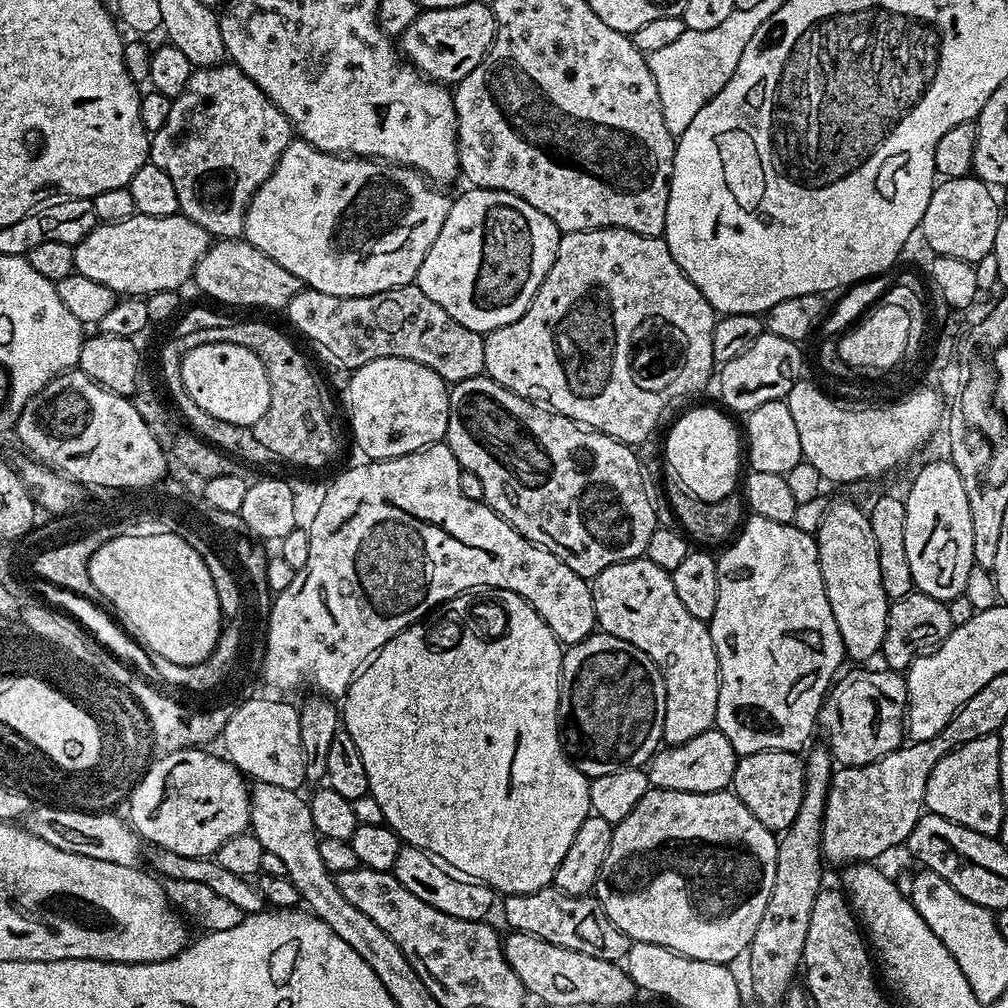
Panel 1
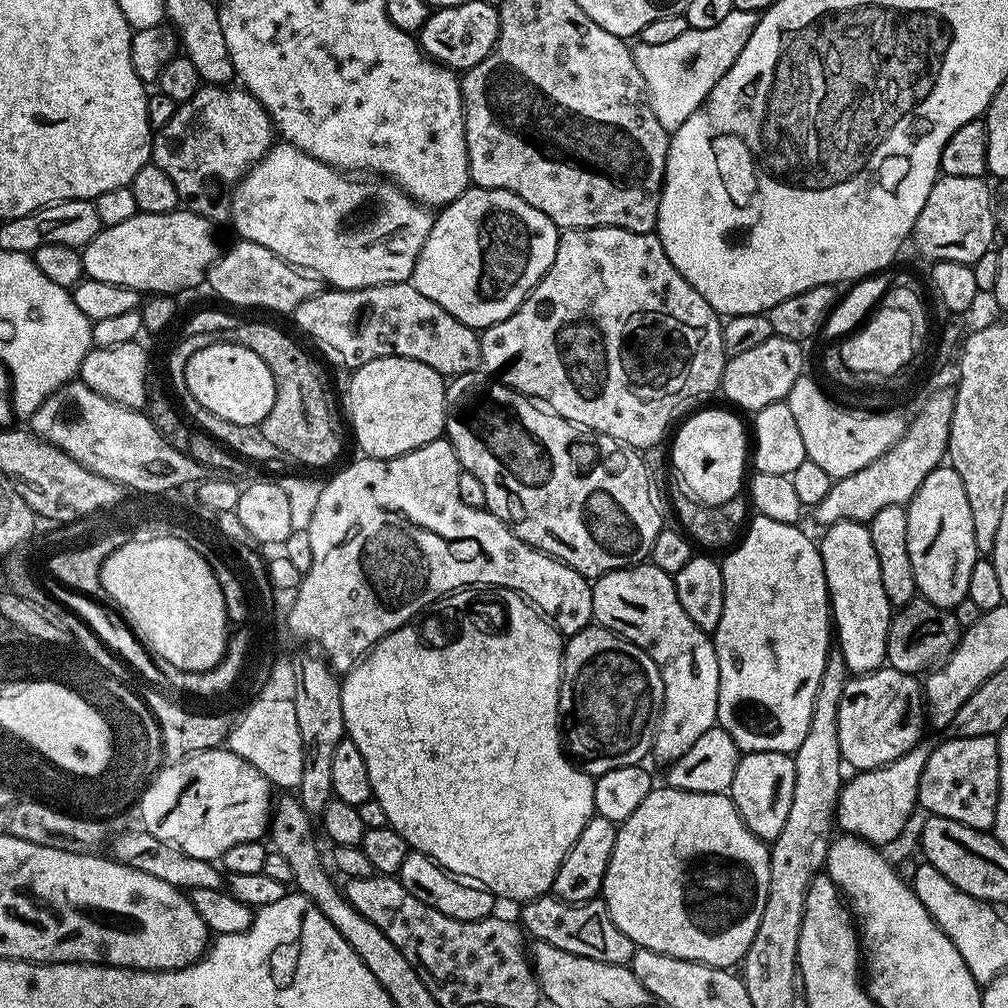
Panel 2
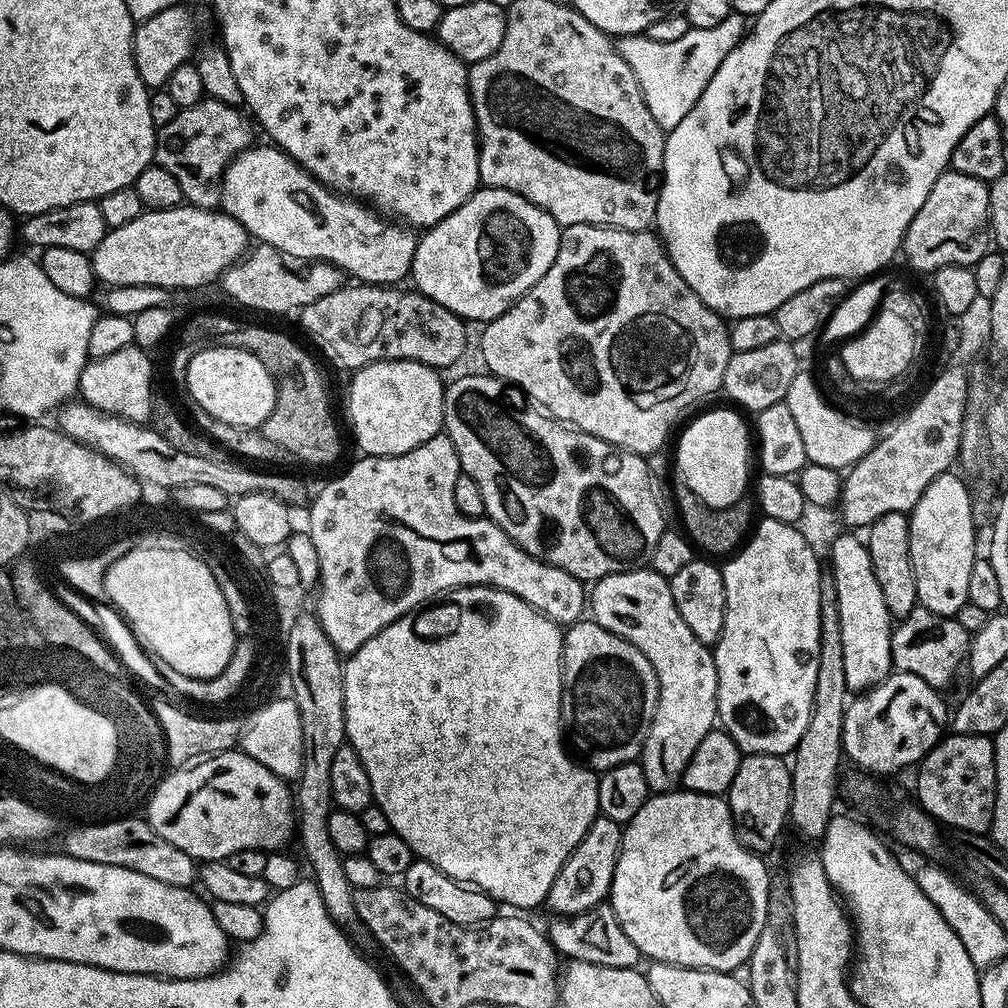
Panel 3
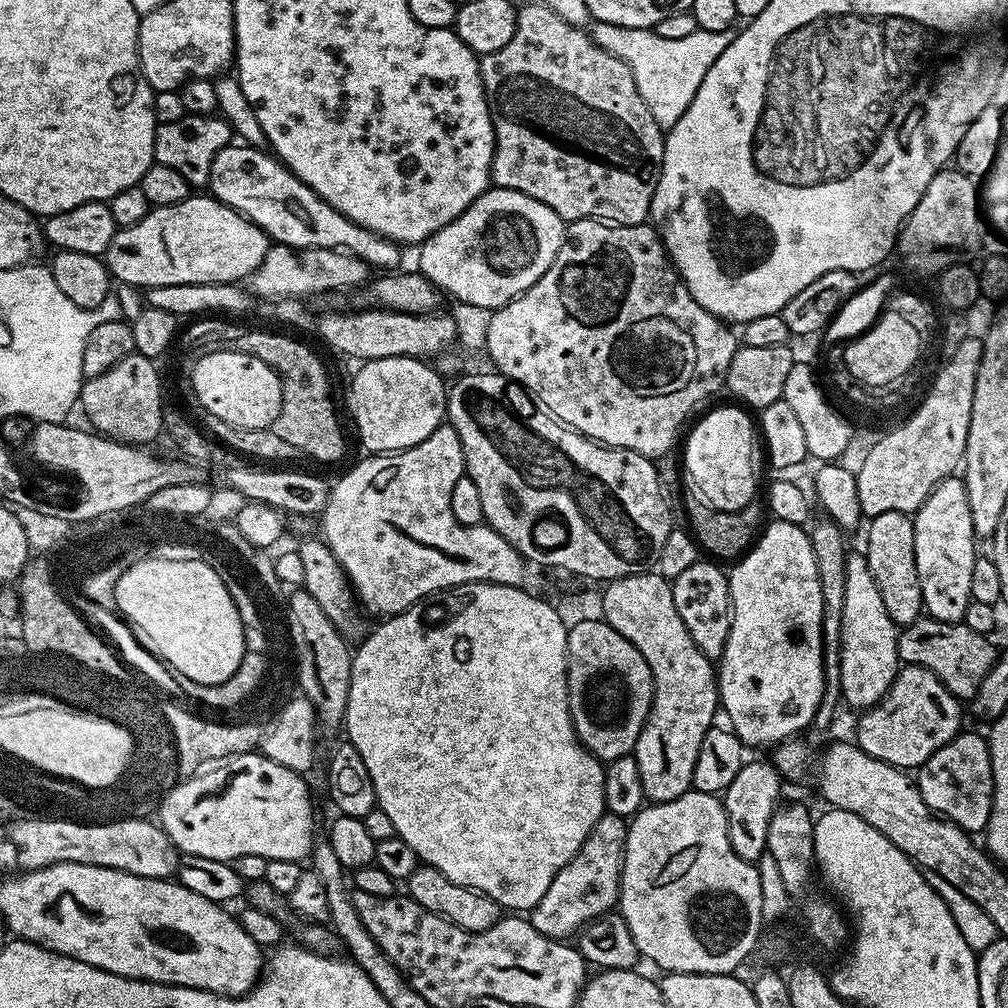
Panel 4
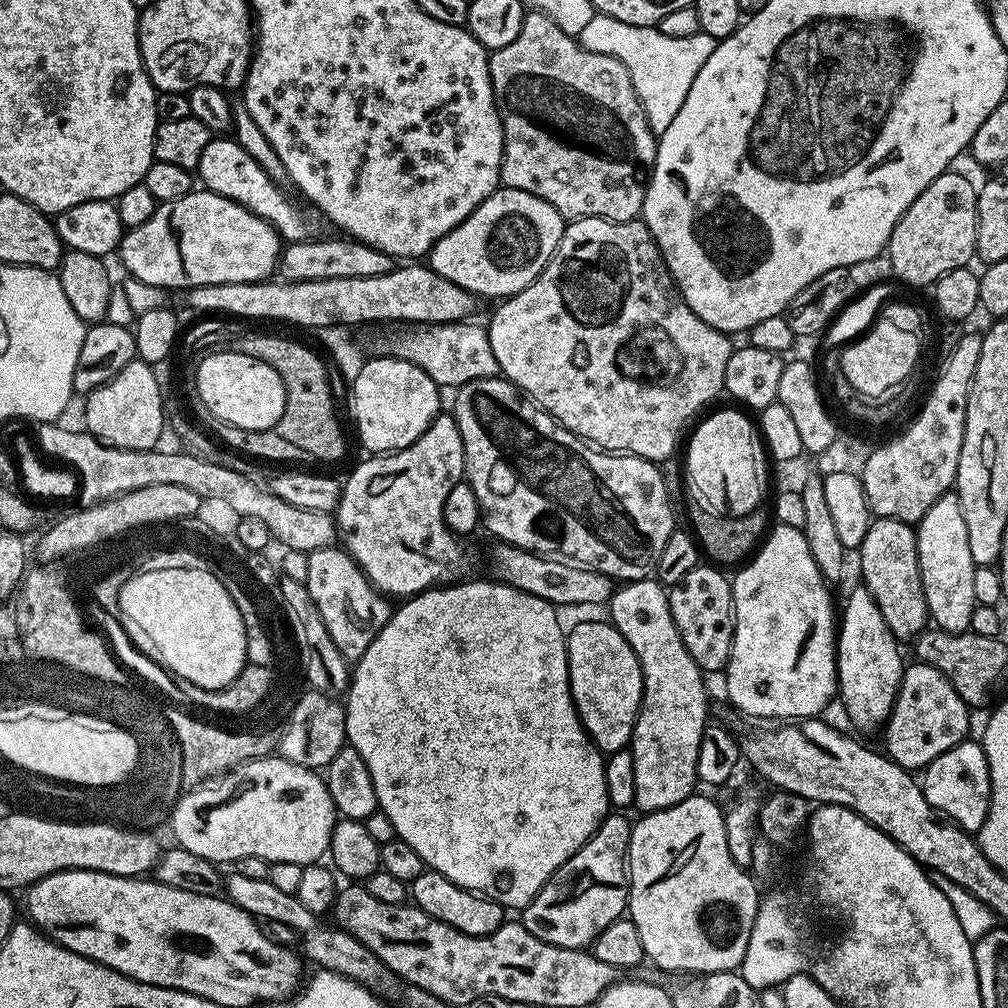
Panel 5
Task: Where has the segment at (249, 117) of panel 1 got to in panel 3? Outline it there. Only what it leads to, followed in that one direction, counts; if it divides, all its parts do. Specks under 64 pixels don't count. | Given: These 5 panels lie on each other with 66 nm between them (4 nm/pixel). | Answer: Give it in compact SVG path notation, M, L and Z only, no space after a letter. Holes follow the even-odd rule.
M205 98L194 106L179 109L173 120L157 131L154 162L178 181L185 201L193 208L221 207L220 187L224 184L228 163L238 153L253 147L253 121L240 111L235 104Z

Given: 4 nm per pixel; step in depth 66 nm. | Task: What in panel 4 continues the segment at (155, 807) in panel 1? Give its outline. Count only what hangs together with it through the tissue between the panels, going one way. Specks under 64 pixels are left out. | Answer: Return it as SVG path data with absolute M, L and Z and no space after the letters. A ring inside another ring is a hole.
M259 751L246 753L234 753L222 757L218 760L212 760L208 763L201 764L192 777L186 777L177 782L169 789L160 802L158 809L158 823L163 828L181 853L186 856L201 856L202 858L214 858L215 860L231 861L234 858L242 858L242 854L258 854L262 858L269 860L299 860L303 861L311 853L314 837L316 832L316 812L312 809L312 792L308 789L308 784L304 781L305 777L301 773L290 770L286 766L278 766L270 758L266 758Z

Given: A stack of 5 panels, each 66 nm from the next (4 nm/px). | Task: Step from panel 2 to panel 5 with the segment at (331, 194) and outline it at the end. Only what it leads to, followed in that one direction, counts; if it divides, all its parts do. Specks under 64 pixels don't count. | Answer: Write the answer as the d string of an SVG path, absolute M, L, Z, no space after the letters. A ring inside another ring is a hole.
M235 138L209 139L206 150L202 150L198 180L204 183L201 185L207 191L230 198L267 220L285 241L306 240L313 235L312 224L308 221L309 209L299 199L291 200L284 193L285 189L272 181L270 174L266 174L266 170L262 170L246 150L242 150Z

